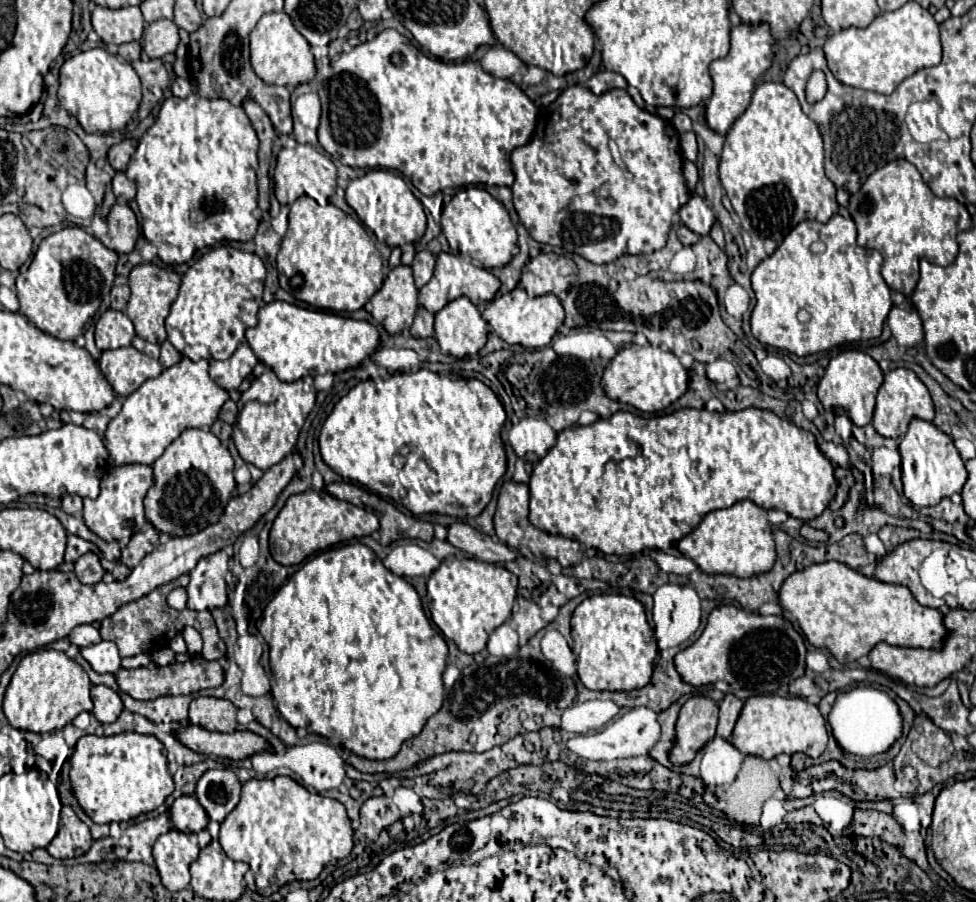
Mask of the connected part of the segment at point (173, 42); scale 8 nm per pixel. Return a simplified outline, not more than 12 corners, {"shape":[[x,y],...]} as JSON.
{"shape":[[155,20],[145,30],[143,52],[163,58],[179,46],[173,20]]}

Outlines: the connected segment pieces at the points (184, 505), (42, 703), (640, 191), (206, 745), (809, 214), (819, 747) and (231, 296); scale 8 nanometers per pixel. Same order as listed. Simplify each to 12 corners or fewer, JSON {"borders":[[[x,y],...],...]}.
{"borders":[[[185,430],[153,464],[145,516],[187,536],[219,520],[233,458]],[[65,652],[19,662],[11,726],[45,734],[91,712],[87,672]],[[577,84],[511,154],[529,236],[593,264],[663,248],[679,134]],[[195,724],[175,730],[205,756],[243,760],[269,744],[253,732],[223,734]],[[781,82],[725,136],[741,228],[777,244],[829,222],[823,140]],[[751,696],[731,734],[765,760],[823,754],[817,706],[797,696]],[[219,246],[165,320],[191,360],[227,360],[265,304],[257,254]]]}

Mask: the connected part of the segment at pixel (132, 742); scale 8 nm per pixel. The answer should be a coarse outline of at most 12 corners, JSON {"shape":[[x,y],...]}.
{"shape":[[135,732],[83,736],[71,786],[95,824],[173,792],[167,750]]}

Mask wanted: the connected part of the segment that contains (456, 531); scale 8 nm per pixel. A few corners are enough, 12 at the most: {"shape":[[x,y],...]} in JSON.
{"shape":[[465,522],[449,526],[455,548],[481,562],[505,564],[519,550],[491,540]]}

